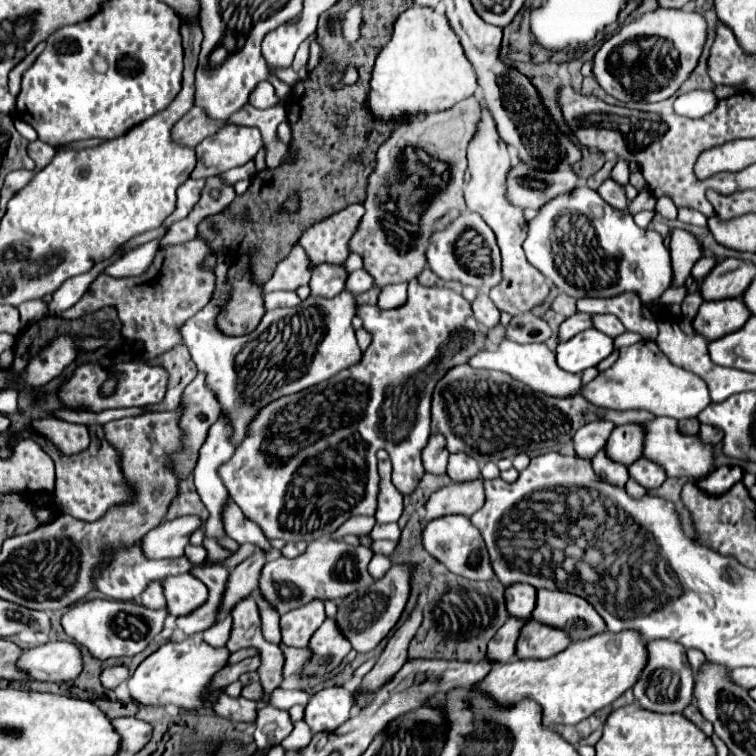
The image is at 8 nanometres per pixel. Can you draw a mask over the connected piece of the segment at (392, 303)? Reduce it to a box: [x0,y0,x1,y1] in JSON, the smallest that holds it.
[379,282,407,310]

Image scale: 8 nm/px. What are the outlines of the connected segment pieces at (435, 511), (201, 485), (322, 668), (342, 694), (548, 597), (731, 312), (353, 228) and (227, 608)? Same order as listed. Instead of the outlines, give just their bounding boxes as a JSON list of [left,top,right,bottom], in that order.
[[421,480,485,526],[193,414,239,552],[299,620,351,676],[305,688,351,732],[533,590,605,640],[693,298,751,340],[301,204,365,264],[219,550,265,618]]

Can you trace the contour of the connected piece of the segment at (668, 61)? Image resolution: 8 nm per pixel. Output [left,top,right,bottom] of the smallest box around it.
[593,8,707,102]

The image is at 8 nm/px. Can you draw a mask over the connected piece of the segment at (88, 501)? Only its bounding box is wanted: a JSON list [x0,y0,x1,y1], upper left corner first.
[9,424,135,522]

